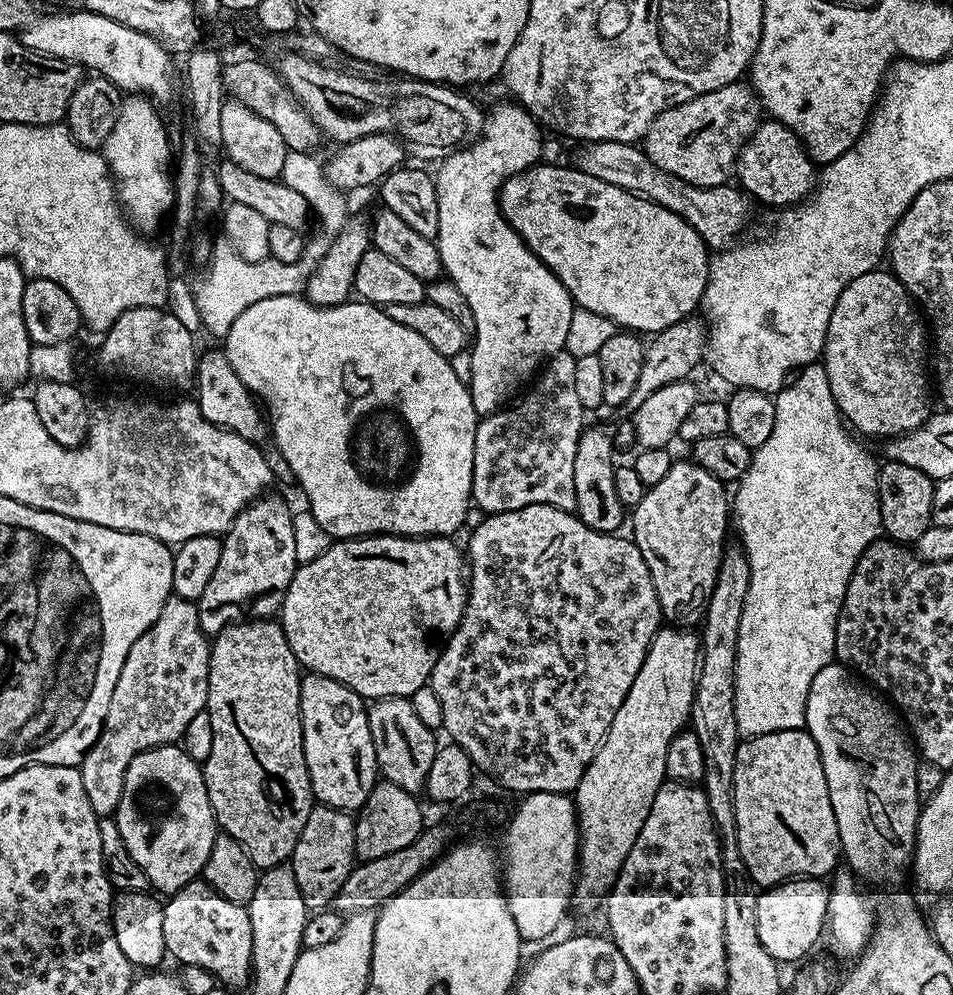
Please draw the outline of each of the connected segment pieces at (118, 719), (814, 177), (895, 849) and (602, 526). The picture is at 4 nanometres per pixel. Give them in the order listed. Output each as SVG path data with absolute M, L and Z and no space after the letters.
M175 594L168 597L162 606L162 614L145 630L142 638L130 646L122 674L118 674L118 686L110 698L110 710L106 710L100 737L80 763L82 786L86 786L86 798L94 806L97 816L112 816L122 798L122 782L126 778L126 766L134 762L138 754L151 748L161 748L163 744L183 741L184 731L194 714L205 711L208 706L208 654L209 637L205 636L198 622L198 607L193 601L184 600Z
M765 119L752 131L752 136L744 143L740 156L736 160L735 179L739 187L753 201L773 204L776 210L808 199L818 184L818 168L808 149L799 138L782 123L781 120Z
M833 662L818 670L818 674L814 674L814 682L810 682L804 722L820 751L826 786L830 790L830 806L834 806L834 818L838 822L840 850L846 864L848 860L847 867L860 882L902 883L904 872L906 876L912 867L912 854L916 851L916 823L922 801L918 794L916 773L918 752L901 717L845 665Z
M585 427L580 433L578 450L574 458L574 494L576 495L575 515L590 530L595 532L610 532L613 534L621 531L620 527L626 524L626 509L624 503L618 498L618 490L614 490L614 474L617 465L612 464L611 456L614 455L613 437L600 428Z

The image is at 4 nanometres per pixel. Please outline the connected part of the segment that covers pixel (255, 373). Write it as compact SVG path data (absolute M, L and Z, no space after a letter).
M303 295L262 298L262 302L254 302L250 310L245 310L238 314L238 318L234 318L234 326L230 326L228 335L223 337L222 351L230 366L234 366L234 374L238 374L238 378L242 378L253 396L266 405L266 412L270 417L271 439L276 439L276 448L280 451L281 458L296 475L296 480L308 499L307 511L311 512L318 526L322 526L322 530L328 532L330 537L341 540L350 540L357 536L451 537L456 534L452 532L464 528L464 519L470 511L472 498L474 438L478 413L469 385L458 380L453 361L438 354L438 350L434 350L434 346L430 346L430 342L426 342L422 334L414 334L414 330L402 326L402 322L394 322L394 318L390 318L383 307L367 302L352 303L320 308L311 304Z

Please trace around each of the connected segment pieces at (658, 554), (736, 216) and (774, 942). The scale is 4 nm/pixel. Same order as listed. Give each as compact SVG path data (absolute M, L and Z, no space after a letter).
M688 458L677 459L670 466L666 478L651 485L645 491L642 502L638 502L636 507L631 509L630 536L638 546L642 558L646 558L654 590L658 594L660 615L669 625L685 630L695 629L703 621L704 611L708 609L708 599L718 578L720 559L724 557L724 535L728 528L730 532L730 496L729 493L728 496L724 493L724 488L725 481L714 478L710 470L698 466Z
M593 140L581 143L577 148L580 149L576 152L574 164L581 172L602 178L602 182L610 182L610 186L618 186L635 196L644 196L658 206L666 206L666 210L690 222L709 249L723 250L729 247L748 224L749 197L731 183L717 188L699 188L690 182L682 182L682 178L662 170L662 166L654 166L643 147L636 144Z
M793 878L785 880L783 884L777 884L775 886L768 886L763 889L757 895L756 909L758 910L758 942L762 942L762 947L766 950L766 954L770 954L770 958L774 958L781 965L787 966L791 960L800 960L816 943L821 943L822 937L826 932L826 925L828 923L828 893L830 891L829 885L824 885L825 881L820 878Z

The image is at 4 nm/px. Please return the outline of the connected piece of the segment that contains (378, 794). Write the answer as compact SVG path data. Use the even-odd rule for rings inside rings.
M386 779L374 785L355 817L356 854L361 861L394 854L394 850L402 850L402 846L410 846L410 842L418 839L426 821L416 800L419 799L413 793L402 790L402 786L394 786Z

